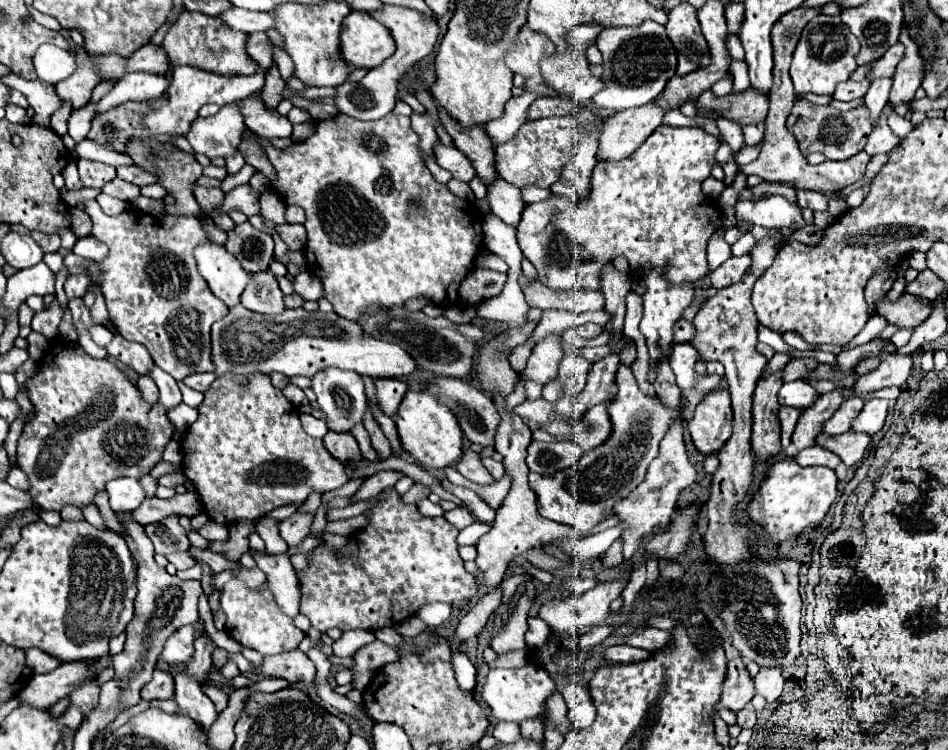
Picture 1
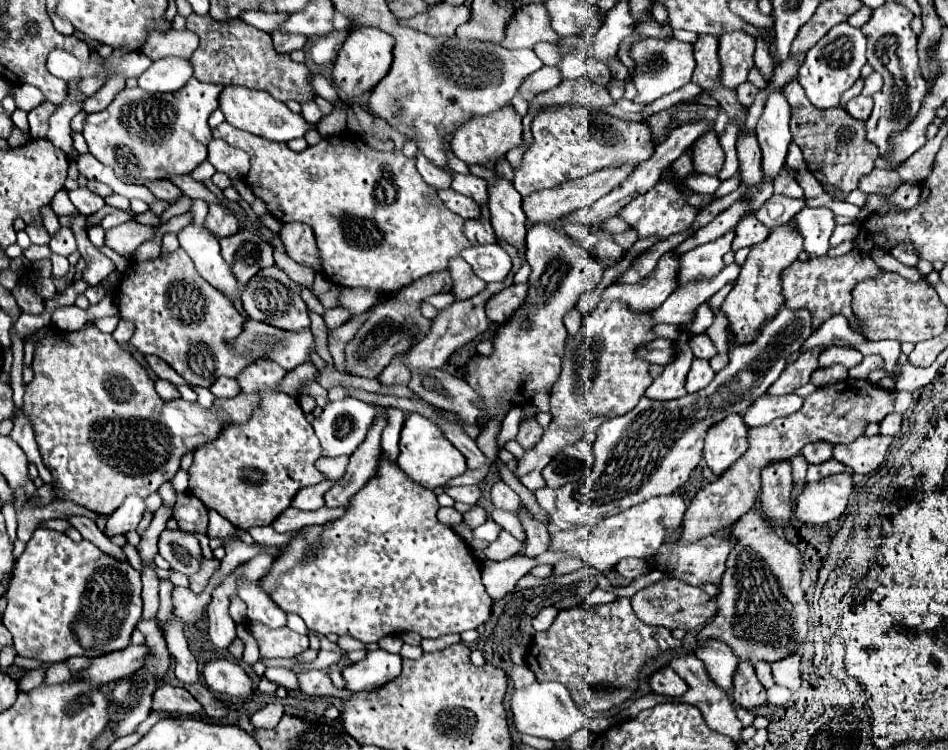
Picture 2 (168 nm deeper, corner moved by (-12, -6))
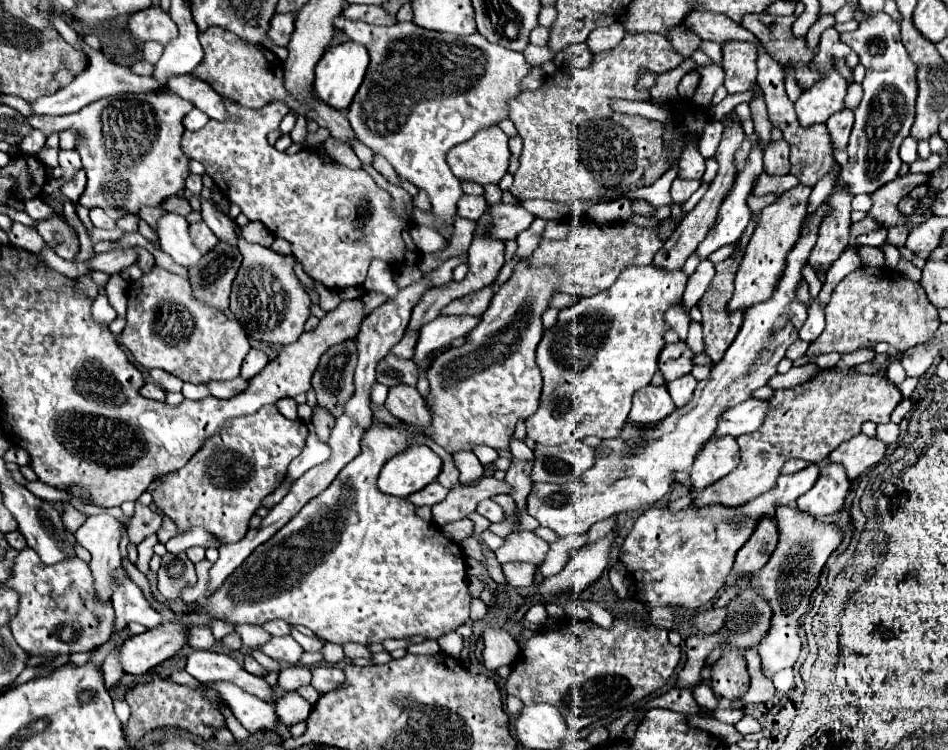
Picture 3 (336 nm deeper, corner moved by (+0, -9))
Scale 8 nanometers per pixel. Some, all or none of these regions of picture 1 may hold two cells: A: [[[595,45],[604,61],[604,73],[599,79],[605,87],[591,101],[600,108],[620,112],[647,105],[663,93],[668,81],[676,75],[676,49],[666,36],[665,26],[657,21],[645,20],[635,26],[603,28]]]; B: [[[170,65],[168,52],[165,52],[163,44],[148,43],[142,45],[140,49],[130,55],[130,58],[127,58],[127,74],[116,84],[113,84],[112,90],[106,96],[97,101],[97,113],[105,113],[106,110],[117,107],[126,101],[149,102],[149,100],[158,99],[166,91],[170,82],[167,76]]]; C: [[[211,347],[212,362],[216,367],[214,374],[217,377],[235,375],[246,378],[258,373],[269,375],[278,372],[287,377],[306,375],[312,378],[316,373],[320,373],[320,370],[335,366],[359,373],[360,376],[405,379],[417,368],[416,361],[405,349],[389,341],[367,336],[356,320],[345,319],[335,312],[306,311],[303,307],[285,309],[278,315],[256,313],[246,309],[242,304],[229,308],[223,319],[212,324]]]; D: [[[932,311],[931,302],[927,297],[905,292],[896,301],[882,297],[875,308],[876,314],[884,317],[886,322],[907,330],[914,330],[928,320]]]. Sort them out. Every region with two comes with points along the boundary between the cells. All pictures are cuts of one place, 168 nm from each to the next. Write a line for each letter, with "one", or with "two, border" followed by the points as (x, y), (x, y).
A: one
B: two, border (127, 73), (132, 71), (148, 71), (155, 72), (158, 75), (166, 74)
C: one
D: one

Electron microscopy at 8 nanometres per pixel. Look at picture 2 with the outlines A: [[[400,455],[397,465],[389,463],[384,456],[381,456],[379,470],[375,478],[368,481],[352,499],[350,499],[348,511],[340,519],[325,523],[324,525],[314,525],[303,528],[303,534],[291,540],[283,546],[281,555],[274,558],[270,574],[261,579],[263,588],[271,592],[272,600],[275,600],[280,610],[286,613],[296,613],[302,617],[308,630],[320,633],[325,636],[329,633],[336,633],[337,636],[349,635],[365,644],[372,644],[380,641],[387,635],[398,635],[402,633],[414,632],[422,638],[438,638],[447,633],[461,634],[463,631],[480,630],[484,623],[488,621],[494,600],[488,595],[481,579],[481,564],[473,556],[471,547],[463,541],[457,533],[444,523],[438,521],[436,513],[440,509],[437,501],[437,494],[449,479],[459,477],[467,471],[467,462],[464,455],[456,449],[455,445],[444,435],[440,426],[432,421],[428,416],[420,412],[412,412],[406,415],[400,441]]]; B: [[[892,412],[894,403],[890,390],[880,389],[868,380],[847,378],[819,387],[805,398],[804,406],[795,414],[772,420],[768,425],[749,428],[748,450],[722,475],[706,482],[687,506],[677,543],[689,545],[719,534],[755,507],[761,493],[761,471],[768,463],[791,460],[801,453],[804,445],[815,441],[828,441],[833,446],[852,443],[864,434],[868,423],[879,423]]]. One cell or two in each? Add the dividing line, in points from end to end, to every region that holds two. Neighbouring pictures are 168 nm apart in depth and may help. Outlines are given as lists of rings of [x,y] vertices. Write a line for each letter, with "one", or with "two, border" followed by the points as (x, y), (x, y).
A: two, border (396, 465), (412, 480), (437, 491)
B: one

